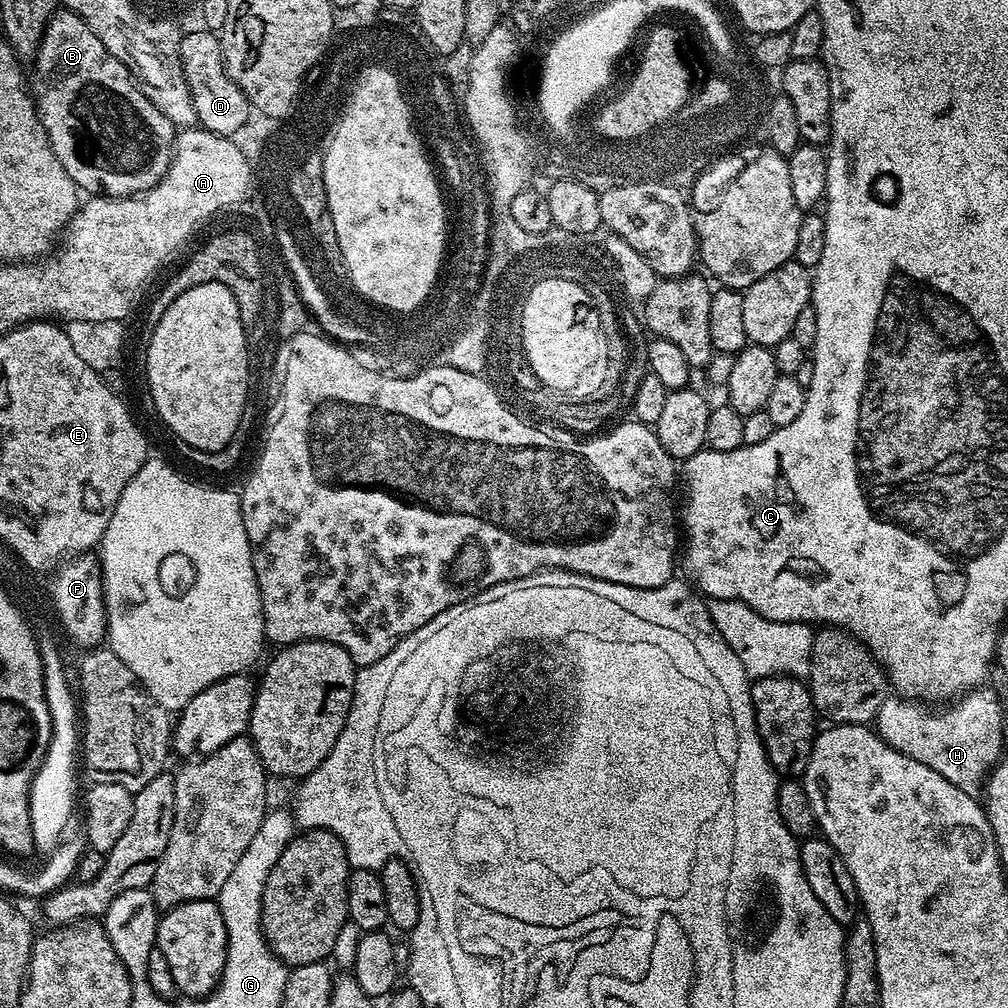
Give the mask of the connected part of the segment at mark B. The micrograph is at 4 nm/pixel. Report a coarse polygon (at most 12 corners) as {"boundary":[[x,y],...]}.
{"boundary":[[57,11],[34,99],[88,194],[163,178],[178,129],[81,16]]}

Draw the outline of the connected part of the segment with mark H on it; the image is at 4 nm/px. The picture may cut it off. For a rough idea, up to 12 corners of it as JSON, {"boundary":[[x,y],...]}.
{"boundary":[[988,687],[940,710],[889,696],[885,744],[975,795],[1003,755]]}

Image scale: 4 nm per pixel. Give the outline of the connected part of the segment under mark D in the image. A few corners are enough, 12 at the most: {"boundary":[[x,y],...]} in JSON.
{"boundary":[[186,34],[181,64],[197,125],[232,137],[246,94],[226,70],[219,35]]}

